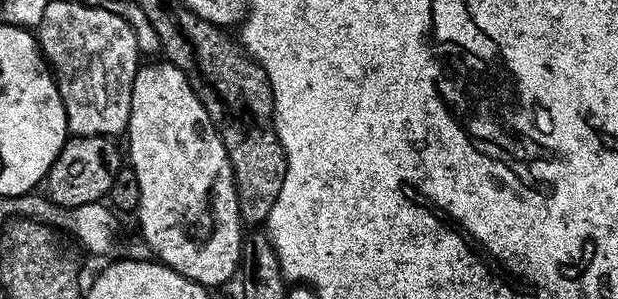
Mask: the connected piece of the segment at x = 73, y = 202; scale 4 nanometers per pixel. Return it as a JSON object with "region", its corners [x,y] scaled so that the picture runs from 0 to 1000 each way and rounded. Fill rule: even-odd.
{"region":[[[110,452],[102,498],[76,575],[73,652],[92,689],[112,699],[165,672],[178,645],[183,595],[196,559],[193,495],[186,482],[191,478],[176,455]]]}

